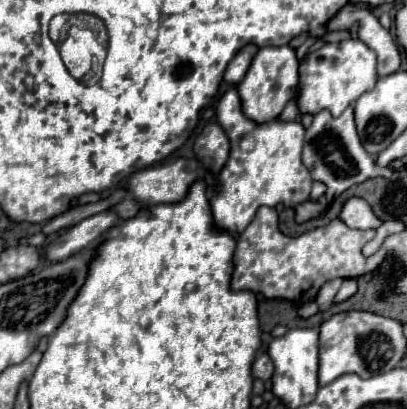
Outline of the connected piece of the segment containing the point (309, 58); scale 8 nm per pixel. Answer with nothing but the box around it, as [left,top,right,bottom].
[294,38,376,118]

